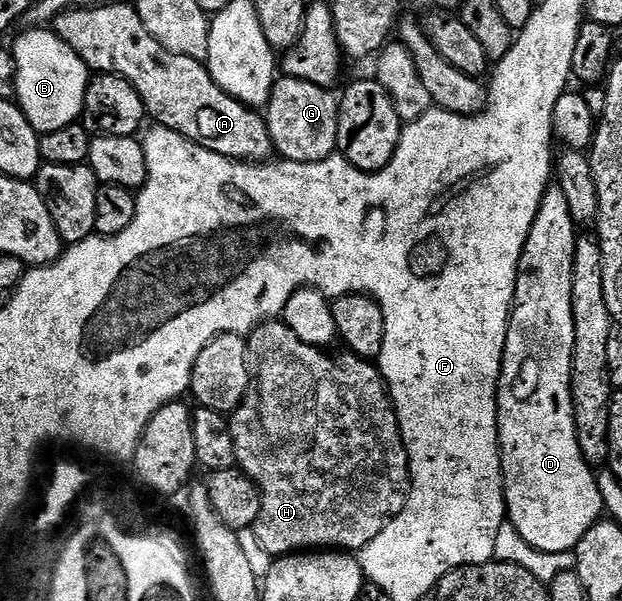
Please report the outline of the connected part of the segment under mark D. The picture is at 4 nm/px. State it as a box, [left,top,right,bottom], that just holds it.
[497,185,606,553]

